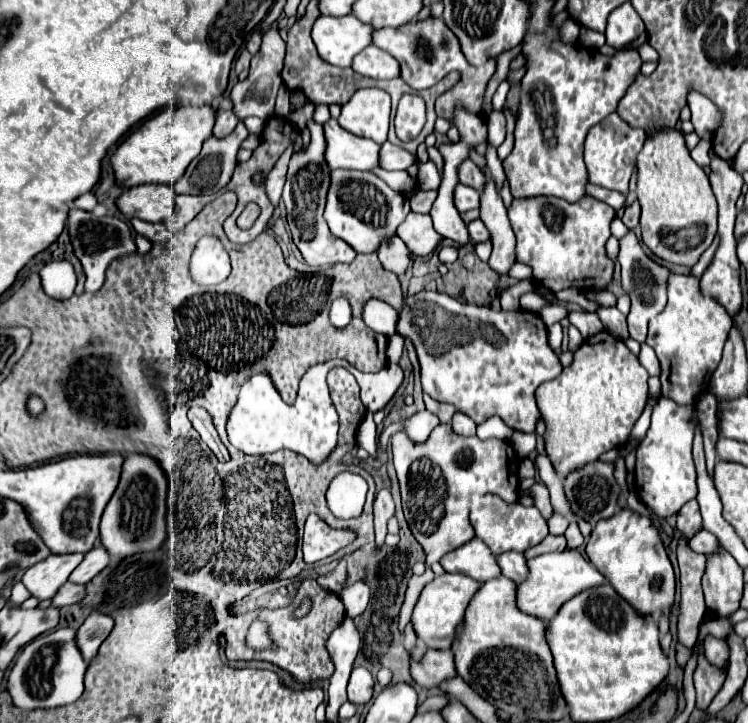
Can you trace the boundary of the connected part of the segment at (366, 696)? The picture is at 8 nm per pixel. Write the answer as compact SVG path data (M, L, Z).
M353 668L351 680L347 686L349 702L353 704L367 704L373 696L373 676L367 668Z

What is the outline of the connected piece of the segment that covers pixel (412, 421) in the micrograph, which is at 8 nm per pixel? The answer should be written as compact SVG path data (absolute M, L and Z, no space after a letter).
M427 410L413 414L405 422L406 433L415 442L422 443L430 435L431 430L439 424L439 418Z

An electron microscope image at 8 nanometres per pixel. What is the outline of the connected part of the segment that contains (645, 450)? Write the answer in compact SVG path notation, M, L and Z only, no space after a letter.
M661 396L651 414L651 426L637 448L635 488L641 500L661 518L673 516L681 506L697 496L695 466L691 458L691 416L693 408L683 408L671 398Z

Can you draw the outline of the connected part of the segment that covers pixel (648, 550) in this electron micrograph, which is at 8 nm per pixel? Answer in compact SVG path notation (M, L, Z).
M621 508L609 520L601 520L587 540L587 556L607 582L641 614L669 614L675 602L675 574L659 530L643 516Z

